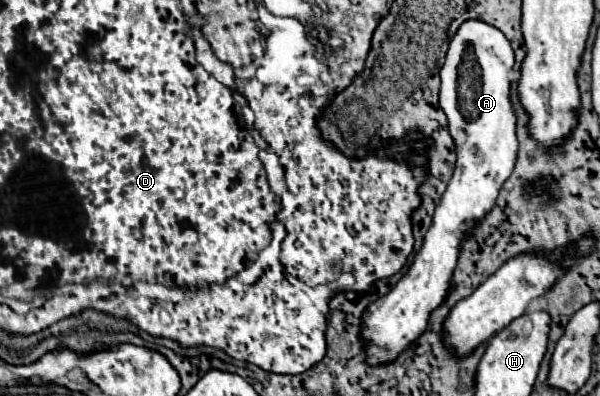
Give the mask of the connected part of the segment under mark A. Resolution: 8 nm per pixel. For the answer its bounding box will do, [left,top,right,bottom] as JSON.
[363,19,519,363]

